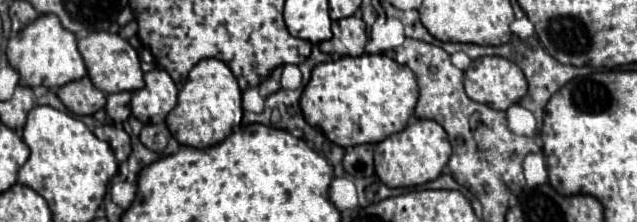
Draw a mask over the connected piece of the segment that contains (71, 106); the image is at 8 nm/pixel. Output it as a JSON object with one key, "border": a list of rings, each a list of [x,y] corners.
{"border":[[[89,77],[59,87],[57,97],[75,115],[93,115],[105,107],[105,93],[99,91]]]}

